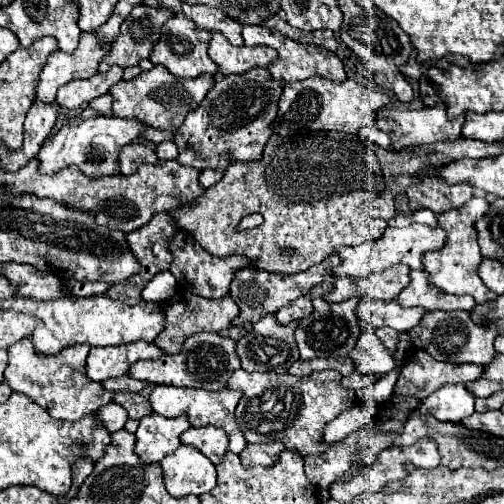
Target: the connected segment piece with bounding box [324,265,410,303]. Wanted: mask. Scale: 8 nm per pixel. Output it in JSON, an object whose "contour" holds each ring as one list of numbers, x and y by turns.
{"contour":[[398,265,384,273,372,273,366,279,338,279,334,283,334,291,324,293,324,299,328,303,346,301,350,297,358,297,360,301,372,299,394,301,400,293,400,287,406,287,408,283,410,283,410,269,406,269,406,265]]}

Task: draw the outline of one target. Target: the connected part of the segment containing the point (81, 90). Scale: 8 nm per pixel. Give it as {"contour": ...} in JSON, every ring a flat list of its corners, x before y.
{"contour":[[114,65,114,67,110,67,110,71,96,73,90,79,70,81,62,89,58,89,56,103,64,109,80,109,82,103,90,103,92,99,106,95,110,91,110,87,122,79,122,73,124,71]]}

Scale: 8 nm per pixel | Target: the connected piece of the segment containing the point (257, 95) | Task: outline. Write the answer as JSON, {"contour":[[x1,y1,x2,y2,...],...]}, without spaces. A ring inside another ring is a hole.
{"contour":[[252,69,250,73,234,77,216,77,214,87,200,107,190,111,174,133,174,143,178,147,176,161,198,171,216,169,222,153,226,153,230,161,260,161,264,145,272,135,280,93,282,81,274,81,268,69]]}

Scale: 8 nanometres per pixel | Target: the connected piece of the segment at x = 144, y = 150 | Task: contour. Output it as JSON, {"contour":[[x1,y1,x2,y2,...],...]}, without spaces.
{"contour":[[130,143,122,149,120,153,120,169,122,175,132,175,140,163,160,163,160,159,156,157,156,153,142,143]]}

